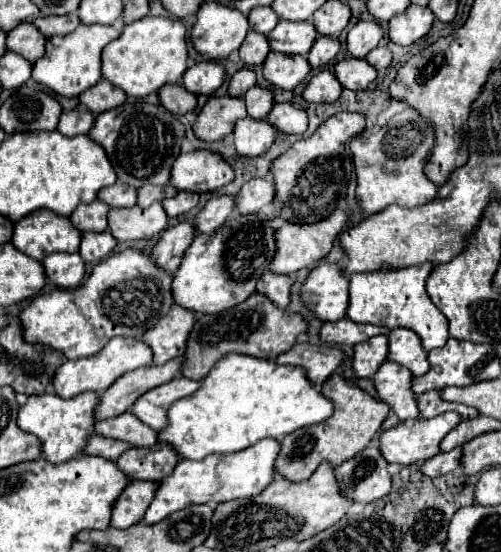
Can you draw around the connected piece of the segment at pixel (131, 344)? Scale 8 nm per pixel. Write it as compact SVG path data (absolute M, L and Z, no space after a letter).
M112 337L106 347L102 351L98 351L94 357L82 357L76 361L64 361L64 365L60 365L56 377L54 377L54 389L60 397L76 397L84 391L96 391L96 393L104 393L120 375L150 365L150 357L154 357L150 353L150 345L146 345L142 339L136 337Z

